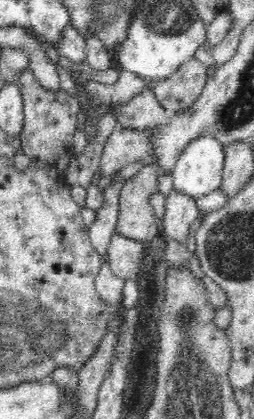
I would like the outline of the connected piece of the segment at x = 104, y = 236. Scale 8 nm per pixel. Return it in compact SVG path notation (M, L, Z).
M120 178L114 180L112 186L106 187L104 200L101 201L100 208L96 210L97 219L88 228L88 237L92 247L101 255L106 254L108 244L115 234L118 220L118 198L121 195L121 188L124 184L118 182Z

